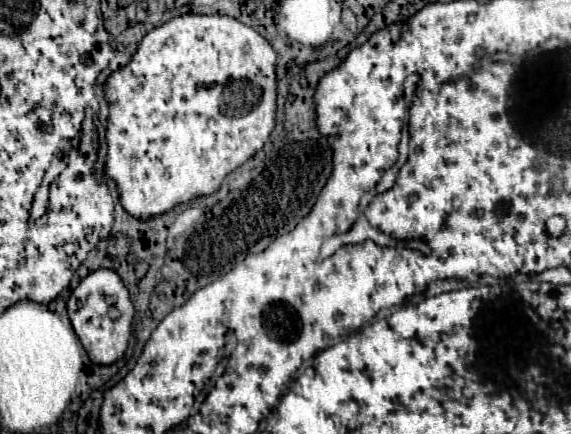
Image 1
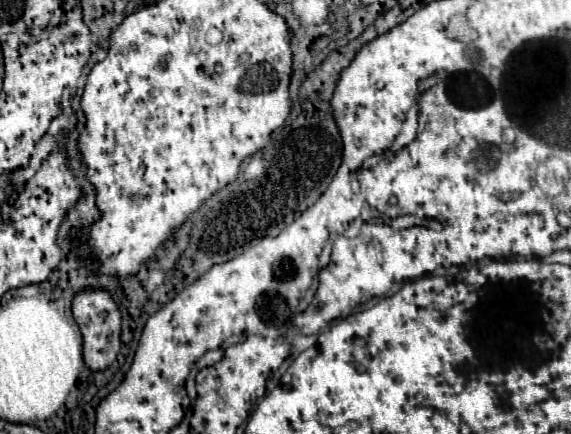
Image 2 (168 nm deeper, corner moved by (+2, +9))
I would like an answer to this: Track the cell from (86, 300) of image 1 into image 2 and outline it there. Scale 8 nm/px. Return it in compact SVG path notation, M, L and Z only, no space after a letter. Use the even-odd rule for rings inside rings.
M82 289L72 299L72 313L84 337L84 363L92 371L106 369L120 351L120 327L122 327L122 313L118 303L106 289Z

